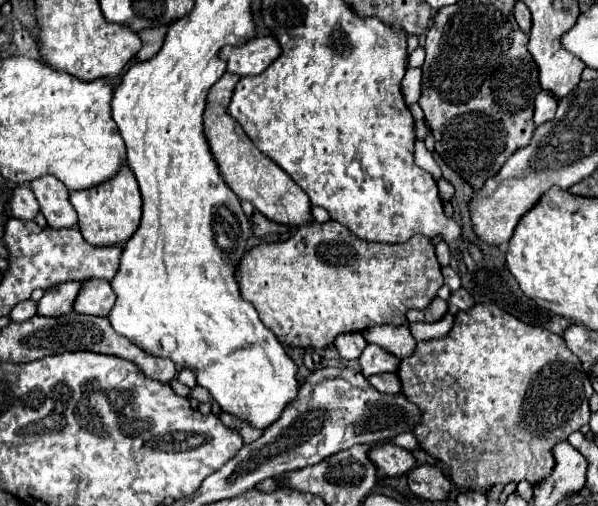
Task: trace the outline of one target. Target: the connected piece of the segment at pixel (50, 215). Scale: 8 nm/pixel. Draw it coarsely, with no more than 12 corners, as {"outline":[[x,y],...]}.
{"outline":[[54,176],[30,182],[54,228],[78,226],[70,192]]}

